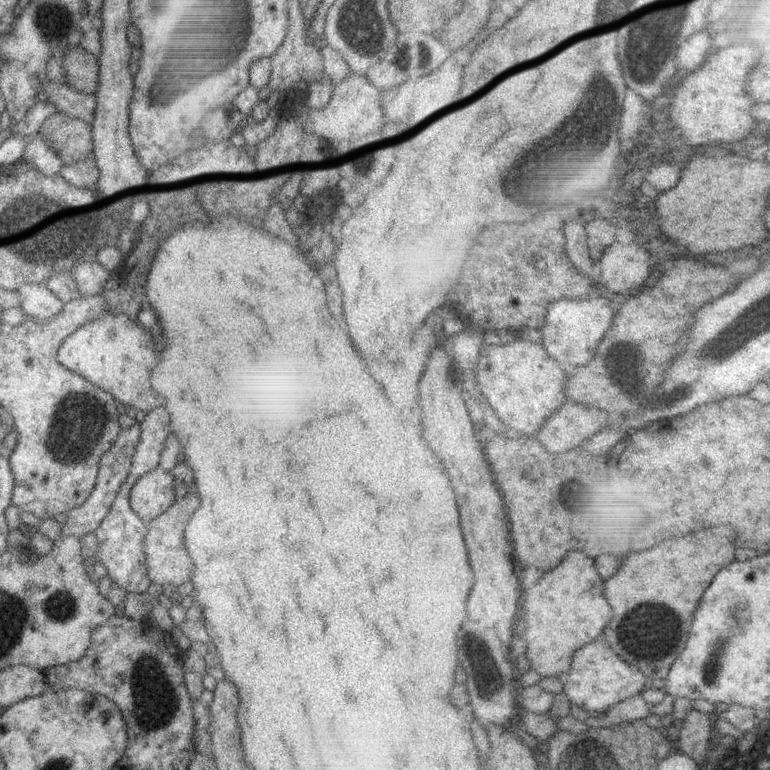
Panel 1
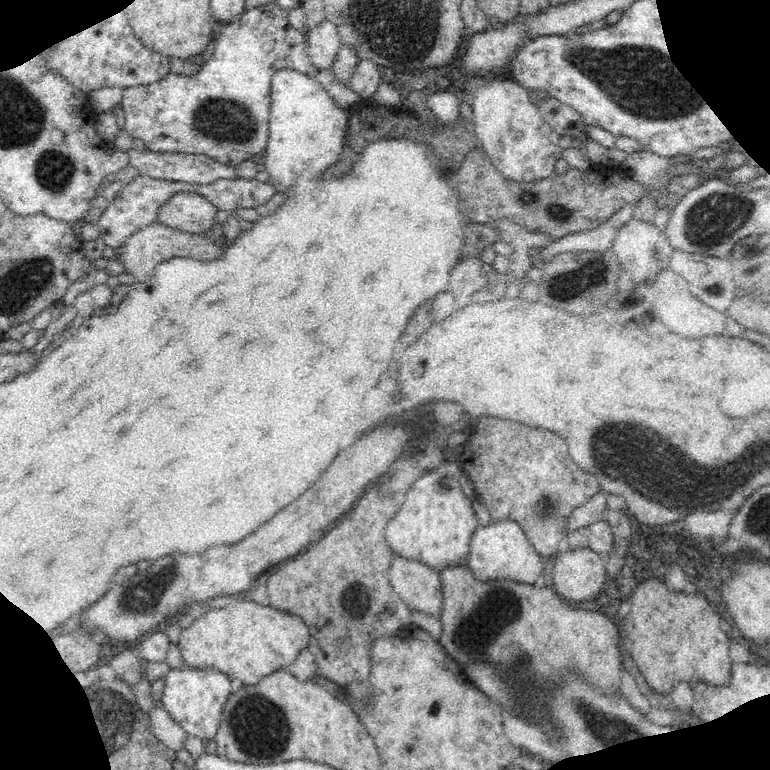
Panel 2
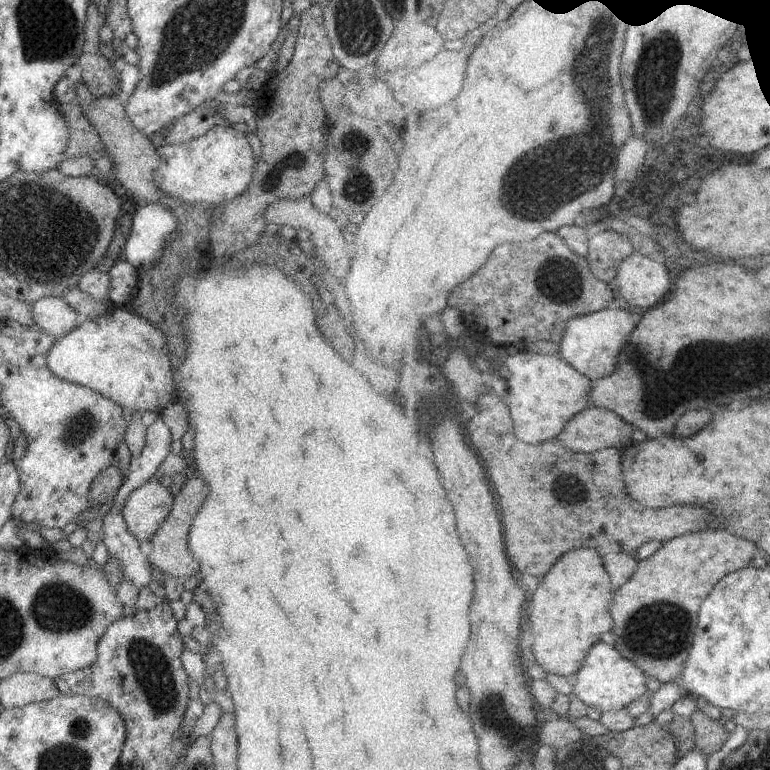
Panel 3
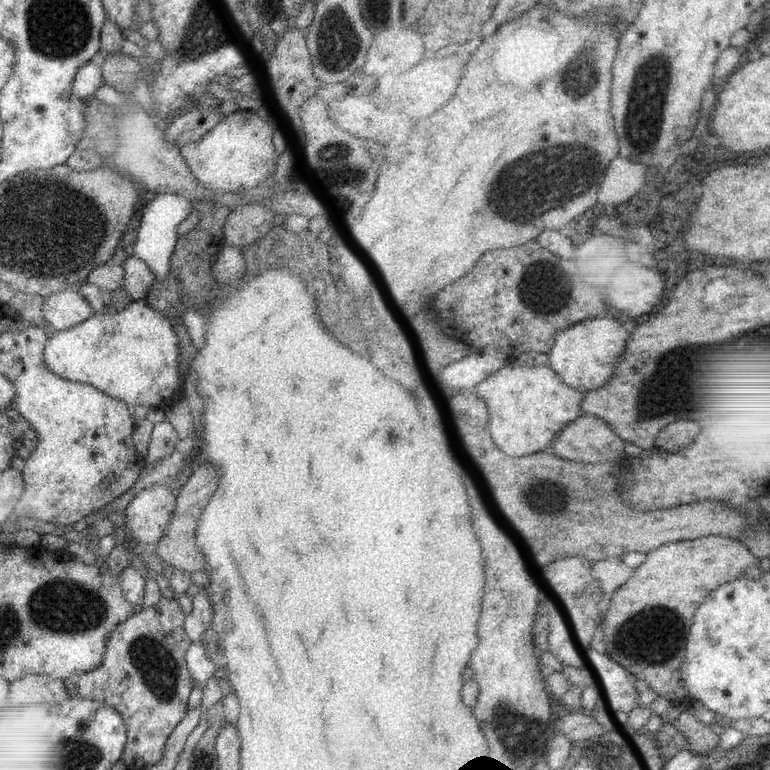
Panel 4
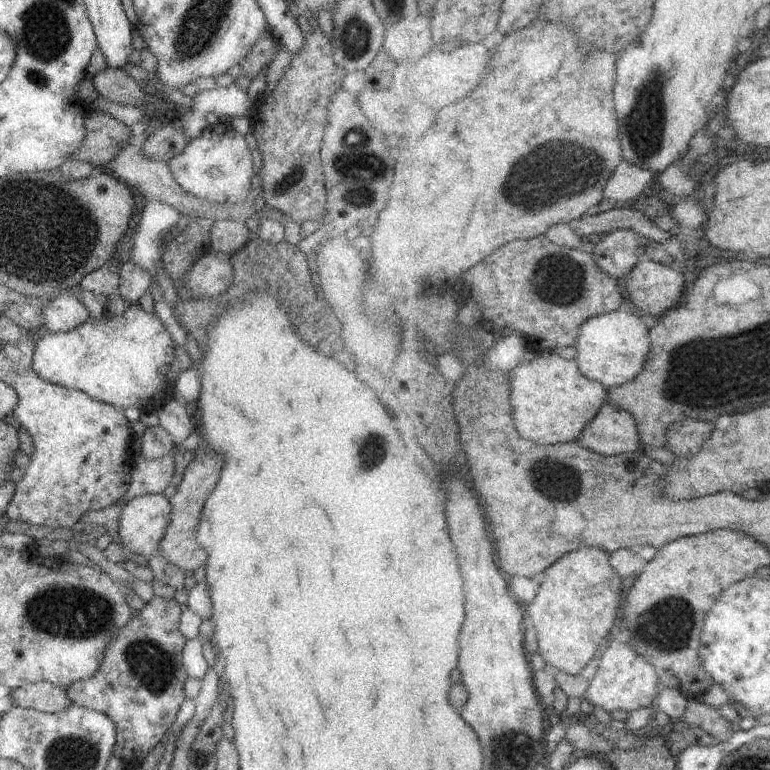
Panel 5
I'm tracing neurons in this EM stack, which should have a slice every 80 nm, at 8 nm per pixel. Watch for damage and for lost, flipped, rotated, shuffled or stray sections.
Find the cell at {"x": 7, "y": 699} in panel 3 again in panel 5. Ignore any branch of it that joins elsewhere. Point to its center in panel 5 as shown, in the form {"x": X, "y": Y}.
{"x": 41, "y": 696}

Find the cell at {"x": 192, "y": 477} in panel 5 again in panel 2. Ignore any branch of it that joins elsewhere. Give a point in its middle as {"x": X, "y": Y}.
{"x": 149, "y": 245}

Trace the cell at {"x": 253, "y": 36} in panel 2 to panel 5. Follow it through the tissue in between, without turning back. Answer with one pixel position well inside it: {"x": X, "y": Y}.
{"x": 80, "y": 462}

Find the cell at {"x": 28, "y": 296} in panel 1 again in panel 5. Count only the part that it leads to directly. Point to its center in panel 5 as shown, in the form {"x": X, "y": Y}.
{"x": 62, "y": 313}

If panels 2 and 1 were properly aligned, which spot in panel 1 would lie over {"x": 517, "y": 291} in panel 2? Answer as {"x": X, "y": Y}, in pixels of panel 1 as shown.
{"x": 343, "y": 212}

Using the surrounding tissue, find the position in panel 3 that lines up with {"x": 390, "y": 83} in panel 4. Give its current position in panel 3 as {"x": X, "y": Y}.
{"x": 406, "y": 73}

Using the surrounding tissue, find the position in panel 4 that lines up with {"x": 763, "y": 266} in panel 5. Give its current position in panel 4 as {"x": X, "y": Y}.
{"x": 754, "y": 271}

